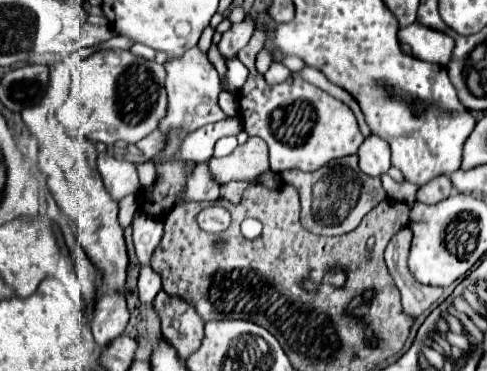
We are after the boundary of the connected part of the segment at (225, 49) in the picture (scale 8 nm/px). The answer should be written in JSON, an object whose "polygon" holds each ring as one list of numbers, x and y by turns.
{"polygon":[[245,19,237,25,233,25,227,33,223,33,221,41,219,41,219,53,223,55,223,59,233,59,237,57,237,53,249,43,251,35,253,35,255,23,251,19]]}

